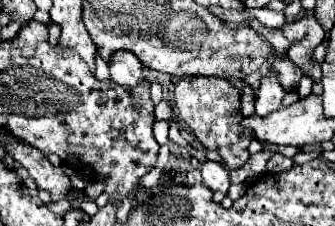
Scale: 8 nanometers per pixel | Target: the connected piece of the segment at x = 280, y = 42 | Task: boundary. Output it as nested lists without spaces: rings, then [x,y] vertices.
[[[253,20],[252,22],[250,22],[250,27],[253,28],[257,33],[263,35],[272,44],[278,56],[278,60],[288,58],[288,50],[290,48],[290,44],[283,35],[282,29],[264,27],[257,20]]]

